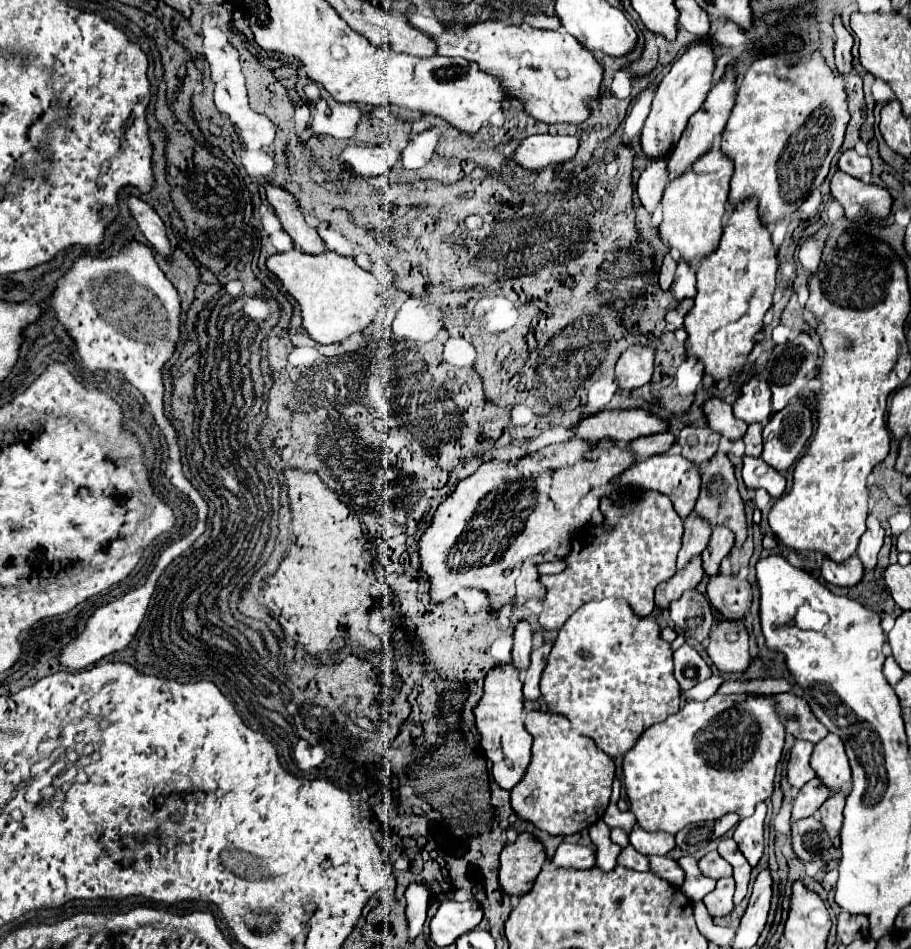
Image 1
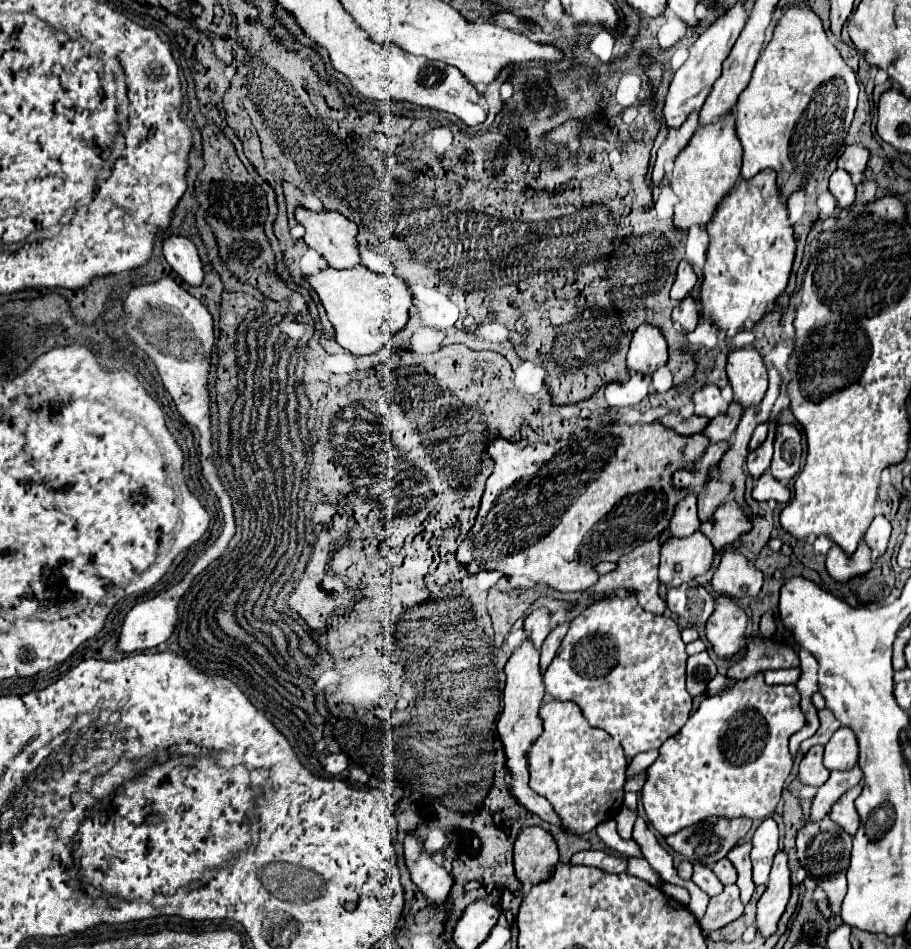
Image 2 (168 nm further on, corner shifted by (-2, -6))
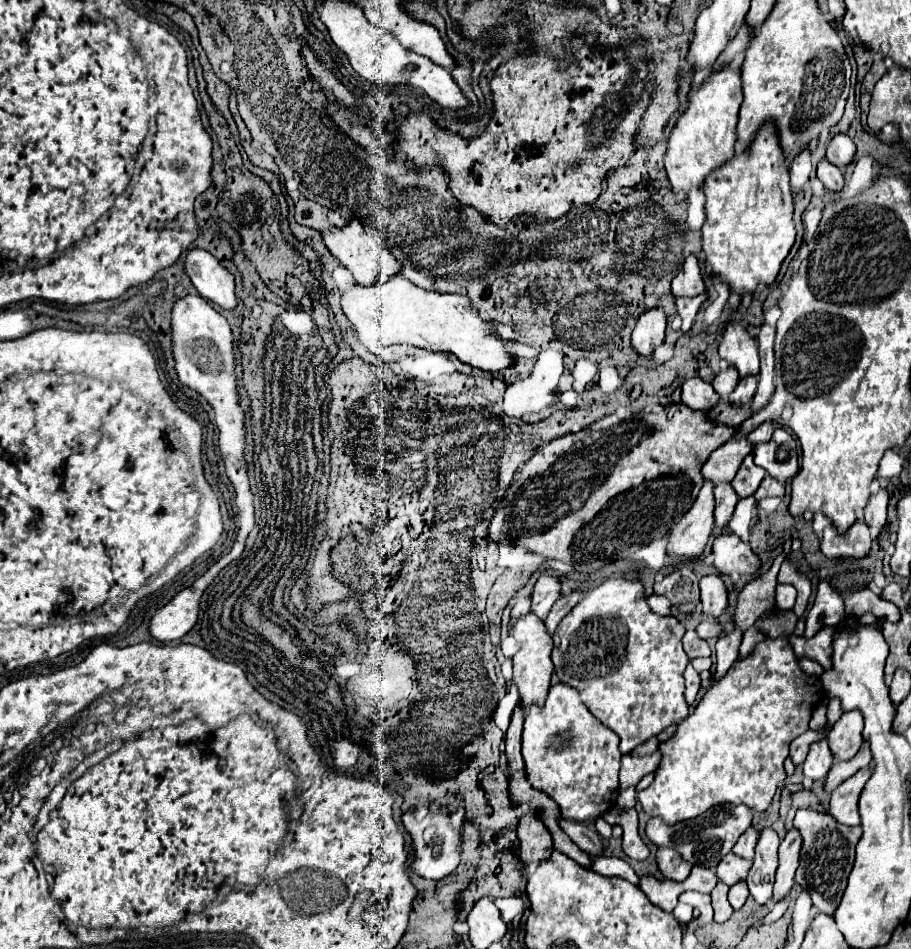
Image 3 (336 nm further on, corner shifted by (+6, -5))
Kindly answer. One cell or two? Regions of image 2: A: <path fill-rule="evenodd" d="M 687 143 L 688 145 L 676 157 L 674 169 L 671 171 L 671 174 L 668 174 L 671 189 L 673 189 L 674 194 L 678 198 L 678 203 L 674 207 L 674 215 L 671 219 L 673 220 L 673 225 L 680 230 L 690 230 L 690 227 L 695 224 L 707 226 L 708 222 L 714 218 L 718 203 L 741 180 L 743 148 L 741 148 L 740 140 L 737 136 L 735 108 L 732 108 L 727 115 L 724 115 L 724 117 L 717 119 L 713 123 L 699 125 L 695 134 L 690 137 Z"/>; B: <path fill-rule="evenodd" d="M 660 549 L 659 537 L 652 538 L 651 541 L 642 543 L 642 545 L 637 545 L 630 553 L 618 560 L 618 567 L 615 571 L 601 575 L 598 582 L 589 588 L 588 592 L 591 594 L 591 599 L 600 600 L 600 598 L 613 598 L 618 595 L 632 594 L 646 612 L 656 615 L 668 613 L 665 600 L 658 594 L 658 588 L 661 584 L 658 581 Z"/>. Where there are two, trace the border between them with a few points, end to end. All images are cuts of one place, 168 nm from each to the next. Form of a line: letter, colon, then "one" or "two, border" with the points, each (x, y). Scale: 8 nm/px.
A: one
B: one

